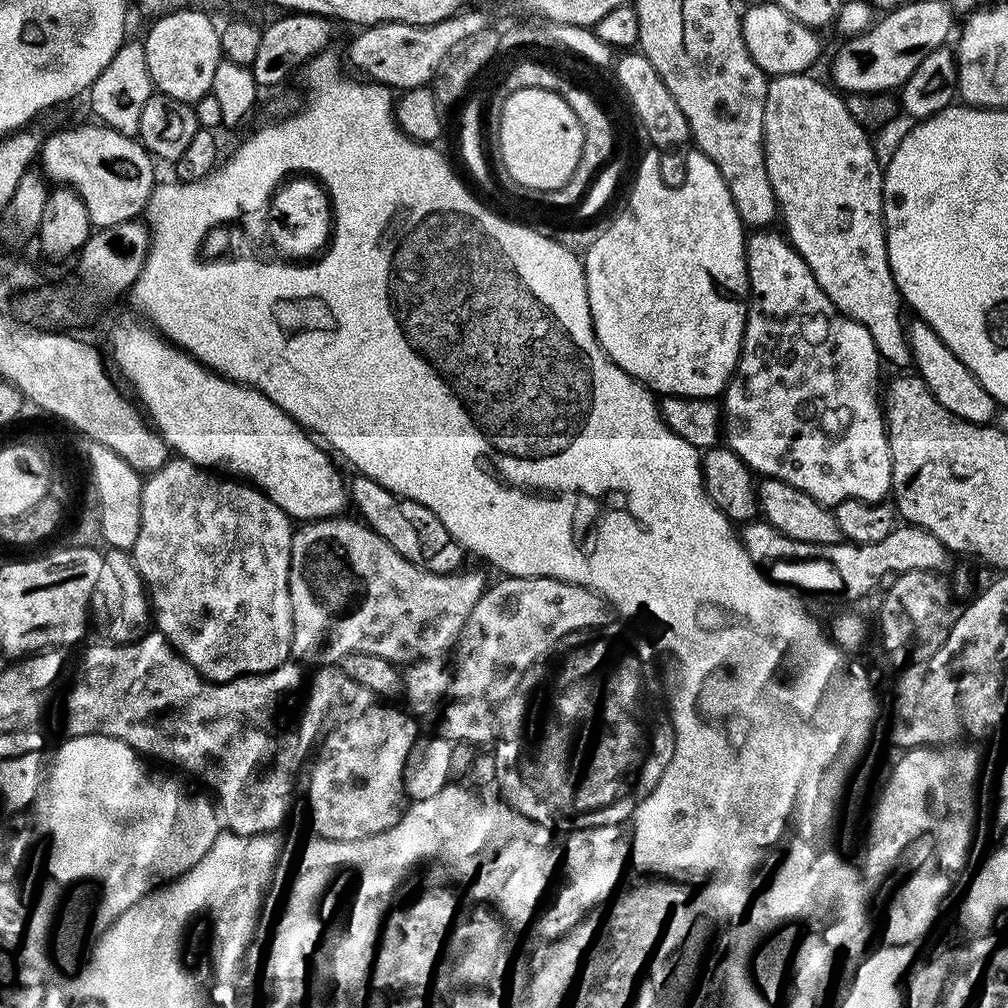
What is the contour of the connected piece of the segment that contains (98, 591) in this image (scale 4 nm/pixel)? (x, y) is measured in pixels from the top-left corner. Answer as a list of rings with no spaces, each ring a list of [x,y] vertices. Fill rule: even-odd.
[[[122,548],[105,549],[102,570],[95,583],[89,604],[93,625],[114,644],[130,644],[143,637],[150,626],[151,609],[143,580],[132,562],[131,555]]]

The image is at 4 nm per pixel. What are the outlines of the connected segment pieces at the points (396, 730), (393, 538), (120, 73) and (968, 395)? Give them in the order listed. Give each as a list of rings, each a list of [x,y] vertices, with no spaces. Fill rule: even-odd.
[[[320,666],[313,672],[316,673],[310,676],[306,688],[308,713],[304,716],[305,726],[312,728],[316,735],[312,765],[306,768],[311,831],[328,840],[370,840],[401,827],[406,820],[404,815],[408,812],[408,763],[411,760],[413,763],[417,751],[416,739],[420,736],[415,718],[403,712],[396,702],[389,702],[377,693],[366,690],[366,686],[358,686],[358,682],[346,678],[339,667]]]
[[[356,474],[353,480],[347,481],[346,487],[350,497],[351,507],[357,508],[359,519],[367,524],[378,538],[386,538],[402,558],[414,562],[420,568],[430,570],[434,574],[450,574],[461,571],[465,567],[466,553],[460,543],[456,541],[438,522],[434,510],[426,510],[422,502],[406,500],[396,496],[389,488],[384,488],[370,478]]]
[[[129,39],[110,58],[106,70],[94,78],[91,88],[87,89],[88,104],[97,121],[103,127],[113,128],[118,134],[139,137],[140,123],[142,122],[142,106],[154,94],[150,70],[146,66],[146,50],[139,39]]]
[[[911,319],[906,326],[908,344],[911,346],[913,365],[927,384],[934,398],[956,417],[975,424],[989,424],[995,421],[998,405],[992,395],[974,378],[971,370],[958,359],[948,346],[938,338],[935,330],[924,320]]]

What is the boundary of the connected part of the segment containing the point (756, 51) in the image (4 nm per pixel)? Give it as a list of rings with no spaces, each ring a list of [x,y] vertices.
[[[774,2],[756,4],[749,12],[745,11],[740,25],[746,50],[750,50],[750,58],[754,58],[754,62],[758,62],[760,69],[769,77],[807,73],[811,69],[808,67],[820,56],[821,33],[802,21],[795,20]]]

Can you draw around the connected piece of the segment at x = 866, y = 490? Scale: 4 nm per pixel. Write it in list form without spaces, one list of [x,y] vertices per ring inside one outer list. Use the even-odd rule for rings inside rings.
[[[756,230],[756,231],[753,231],[753,232],[752,232],[752,233],[751,233],[751,235],[749,235],[749,236],[748,236],[748,237],[747,237],[747,240],[746,240],[746,243],[745,243],[745,245],[744,245],[744,255],[745,255],[745,256],[747,256],[747,258],[748,258],[748,295],[749,295],[749,297],[750,297],[750,299],[749,299],[749,301],[748,301],[748,313],[747,313],[747,314],[746,314],[746,322],[745,322],[745,323],[744,323],[744,337],[743,337],[743,338],[742,338],[742,346],[741,346],[741,347],[740,347],[740,357],[739,357],[739,358],[738,358],[738,362],[737,362],[737,363],[736,363],[736,369],[735,369],[735,370],[733,370],[733,371],[732,371],[732,376],[731,376],[731,378],[729,378],[729,380],[728,380],[728,387],[727,387],[727,388],[725,388],[725,389],[724,389],[724,391],[723,391],[723,393],[722,393],[722,440],[723,440],[723,443],[724,443],[724,444],[725,444],[725,445],[726,445],[726,446],[727,446],[727,447],[728,447],[728,449],[730,449],[730,451],[731,451],[731,452],[733,452],[733,453],[734,453],[734,454],[738,454],[738,458],[742,458],[742,462],[743,462],[743,463],[744,463],[744,464],[746,464],[746,465],[748,465],[748,467],[749,467],[749,468],[751,468],[751,469],[752,469],[752,471],[753,471],[753,473],[756,473],[756,474],[759,474],[759,475],[760,475],[760,476],[761,476],[761,477],[764,477],[764,478],[771,478],[771,479],[773,479],[773,480],[781,480],[781,481],[782,481],[782,482],[786,482],[786,483],[787,483],[787,484],[789,484],[789,485],[790,485],[790,486],[794,486],[794,487],[795,487],[795,488],[797,488],[797,489],[798,489],[798,490],[802,490],[802,494],[810,494],[810,498],[814,498],[814,499],[815,499],[815,500],[816,500],[816,501],[817,501],[817,502],[818,502],[818,503],[819,503],[819,504],[827,504],[827,505],[829,505],[829,506],[835,506],[835,505],[837,505],[837,504],[841,504],[841,503],[842,503],[842,502],[846,502],[846,501],[847,501],[847,500],[861,500],[861,501],[862,501],[862,502],[866,502],[866,503],[867,503],[867,504],[879,504],[879,503],[881,503],[881,501],[883,501],[883,500],[884,500],[884,499],[885,499],[885,497],[887,497],[887,496],[888,496],[888,495],[889,495],[889,493],[891,493],[891,491],[892,491],[892,459],[891,459],[891,458],[890,458],[890,446],[889,446],[889,445],[888,445],[888,430],[887,430],[887,427],[886,427],[886,425],[885,425],[885,423],[884,423],[884,410],[883,410],[883,407],[882,407],[882,400],[881,400],[881,397],[880,397],[880,396],[879,396],[879,395],[878,395],[878,388],[877,388],[877,392],[876,392],[876,379],[878,379],[878,378],[879,378],[879,376],[880,376],[880,367],[882,367],[882,361],[881,361],[881,359],[880,359],[880,355],[879,355],[879,354],[878,354],[878,350],[877,350],[877,349],[876,349],[876,347],[875,347],[875,346],[874,346],[874,338],[870,338],[870,330],[866,330],[866,326],[862,326],[862,325],[861,325],[861,324],[859,324],[859,323],[858,323],[858,322],[854,322],[854,321],[853,321],[853,320],[851,320],[851,319],[850,319],[850,318],[846,318],[846,317],[845,317],[845,316],[844,316],[844,315],[842,315],[842,313],[840,313],[840,312],[839,312],[839,311],[838,311],[838,310],[837,310],[837,308],[836,308],[836,307],[835,307],[835,306],[834,306],[834,302],[830,302],[830,298],[826,298],[826,290],[822,290],[822,286],[818,286],[818,282],[817,282],[817,281],[816,281],[816,279],[815,279],[815,278],[814,278],[814,274],[813,274],[813,273],[812,273],[812,271],[811,271],[811,270],[810,270],[810,266],[806,266],[806,262],[805,262],[805,261],[804,261],[804,259],[802,259],[802,257],[801,257],[801,256],[799,256],[799,254],[798,254],[798,253],[797,253],[797,252],[796,252],[796,250],[795,250],[795,248],[793,248],[793,247],[792,247],[792,245],[791,245],[791,244],[789,244],[789,243],[788,243],[788,241],[787,241],[787,239],[785,239],[785,237],[784,237],[784,236],[783,236],[783,235],[781,235],[781,233],[780,233],[780,232],[779,232],[779,231],[777,231],[777,232],[778,232],[778,233],[776,233],[776,232],[772,232],[772,231],[773,231],[773,230]]]

